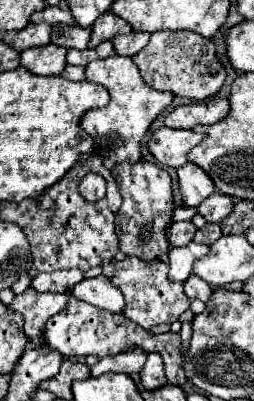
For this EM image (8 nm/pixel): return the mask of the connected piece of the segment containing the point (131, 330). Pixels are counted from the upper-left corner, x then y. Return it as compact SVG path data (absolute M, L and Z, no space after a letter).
M68 299L68 307L60 311L56 317L48 321L48 327L44 327L48 347L56 349L62 355L96 355L96 357L106 357L114 355L120 351L126 351L130 347L142 347L146 353L160 353L166 365L166 377L168 383L172 385L184 385L186 375L182 367L182 355L180 355L180 335L178 333L164 333L164 335L152 335L150 331L142 329L140 325L128 321L124 315L112 315L108 311L100 311L88 303L80 303L78 299Z

